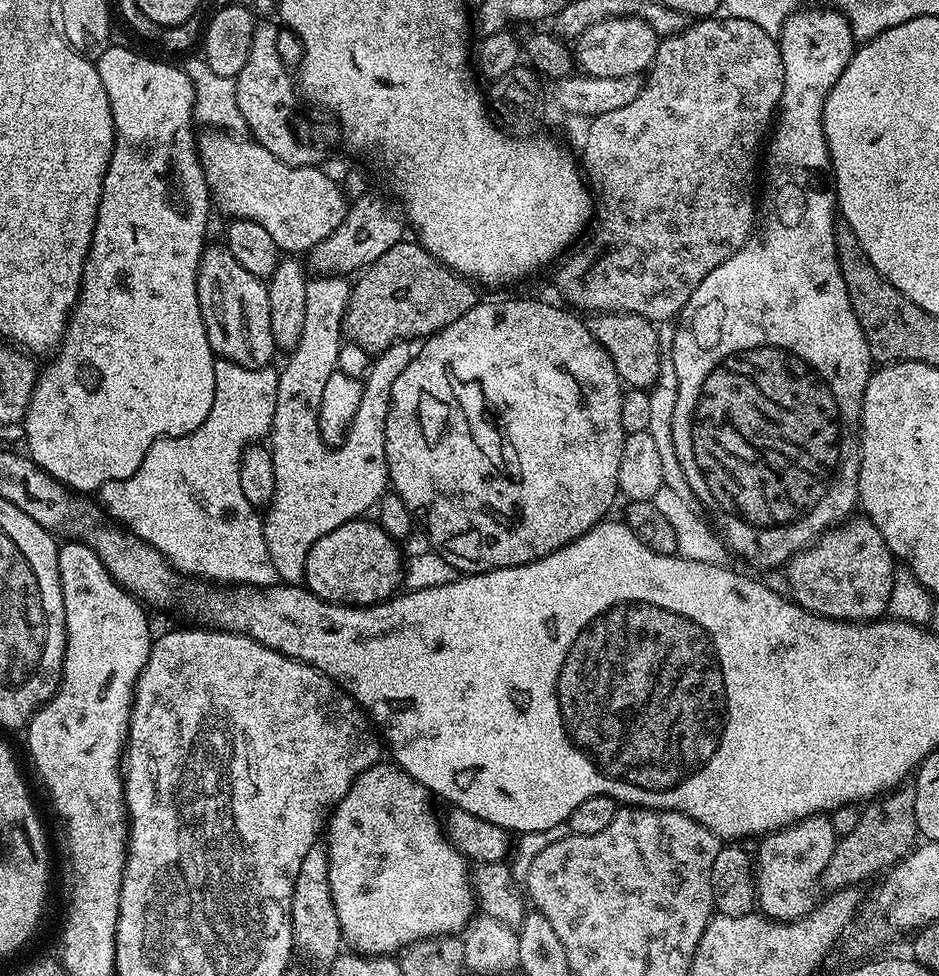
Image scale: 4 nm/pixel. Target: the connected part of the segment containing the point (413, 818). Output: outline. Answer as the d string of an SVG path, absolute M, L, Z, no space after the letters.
M381 762L370 766L350 786L350 790L337 800L334 811L330 816L330 832L332 828L332 844L330 843L330 855L328 864L332 867L332 897L338 910L338 926L343 943L347 945L353 953L360 953L361 956L386 956L399 954L412 944L420 940L431 940L433 936L450 936L460 934L467 929L474 919L477 911L476 893L474 891L474 880L470 875L469 861L448 839L445 825L436 817L436 812L432 809L433 797L421 784L410 774L406 774L402 769L396 767L392 762Z

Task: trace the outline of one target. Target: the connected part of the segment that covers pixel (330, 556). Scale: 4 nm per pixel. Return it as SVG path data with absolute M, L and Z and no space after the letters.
M361 518L346 522L310 546L303 579L309 592L332 604L353 606L379 604L397 595L406 567L405 557L400 557L401 545L390 534L386 534L379 523L369 520Z

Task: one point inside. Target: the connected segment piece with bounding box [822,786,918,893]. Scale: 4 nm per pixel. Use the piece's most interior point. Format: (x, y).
(886, 833)

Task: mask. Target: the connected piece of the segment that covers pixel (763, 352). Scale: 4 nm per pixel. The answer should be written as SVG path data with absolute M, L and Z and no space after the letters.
M828 6L808 8L805 12L793 11L782 26L778 43L784 67L784 85L778 115L774 120L774 131L766 144L768 165L765 168L763 165L762 168L764 196L762 192L762 199L758 204L758 227L737 252L730 254L730 258L726 258L722 266L710 270L710 274L702 278L698 290L690 294L686 306L680 311L674 324L676 333L672 355L674 371L678 374L678 402L674 406L672 437L674 450L678 450L678 462L682 462L682 470L686 470L686 482L690 482L690 490L694 490L697 501L705 509L713 508L716 512L725 512L728 515L714 520L719 535L735 555L737 552L746 563L753 564L754 567L760 568L759 570L779 569L787 565L797 552L816 543L833 526L843 525L855 513L852 511L857 511L860 498L860 411L866 382L874 371L874 361L866 346L866 334L862 334L862 326L854 314L854 306L850 306L850 294L846 290L846 282L838 266L836 180L832 177L832 159L822 122L826 98L830 90L834 90L834 82L842 78L842 70L846 70L858 42L852 36L848 18L836 11L835 7Z

